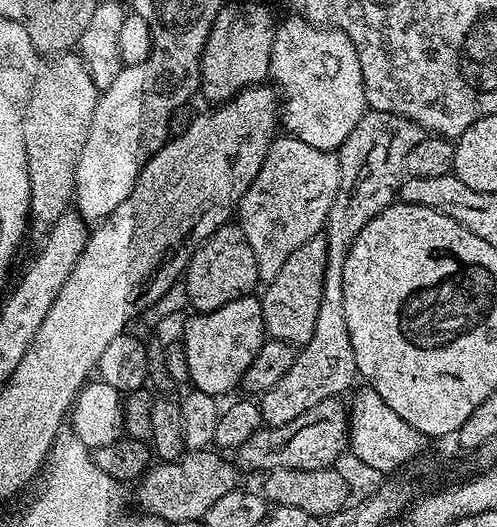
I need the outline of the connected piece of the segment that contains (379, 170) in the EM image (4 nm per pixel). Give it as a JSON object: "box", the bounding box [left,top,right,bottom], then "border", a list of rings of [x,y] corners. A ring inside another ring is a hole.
{"box":[260,109,426,427],"border":[[[369,109],[363,115],[363,119],[359,119],[359,123],[355,123],[355,131],[351,131],[351,135],[347,135],[347,139],[341,145],[337,153],[341,168],[339,191],[331,203],[331,211],[327,215],[323,230],[328,243],[327,263],[329,266],[325,272],[323,299],[319,305],[319,319],[315,319],[315,331],[309,342],[300,346],[291,371],[287,371],[287,375],[283,375],[283,379],[279,379],[279,383],[275,383],[275,387],[271,387],[271,391],[260,394],[261,419],[266,426],[276,427],[291,423],[291,419],[299,419],[299,415],[303,415],[303,411],[315,407],[315,403],[323,403],[323,399],[328,397],[341,397],[344,394],[344,389],[353,380],[358,380],[355,355],[351,351],[351,335],[347,331],[347,319],[343,311],[343,263],[347,263],[351,243],[355,243],[359,231],[363,231],[363,227],[367,227],[367,223],[371,223],[371,219],[375,215],[379,215],[388,205],[394,204],[395,198],[400,194],[401,184],[404,183],[407,176],[405,172],[407,154],[411,152],[411,147],[415,147],[415,143],[419,143],[426,136],[426,130],[403,115]]]}

